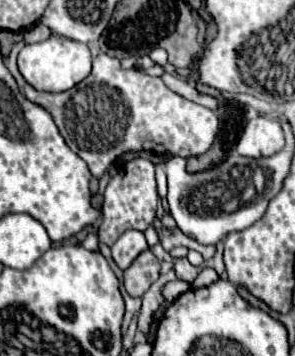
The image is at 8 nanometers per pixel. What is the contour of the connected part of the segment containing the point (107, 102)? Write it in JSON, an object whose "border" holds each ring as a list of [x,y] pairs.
{"border":[[[99,53],[93,59],[91,75],[75,89],[63,93],[43,93],[25,85],[25,97],[49,111],[65,137],[65,143],[91,169],[93,177],[101,177],[107,167],[127,151],[155,151],[157,155],[201,155],[205,153],[217,131],[217,115],[197,103],[167,89],[159,77],[149,77],[139,69],[121,69],[119,61]]]}

